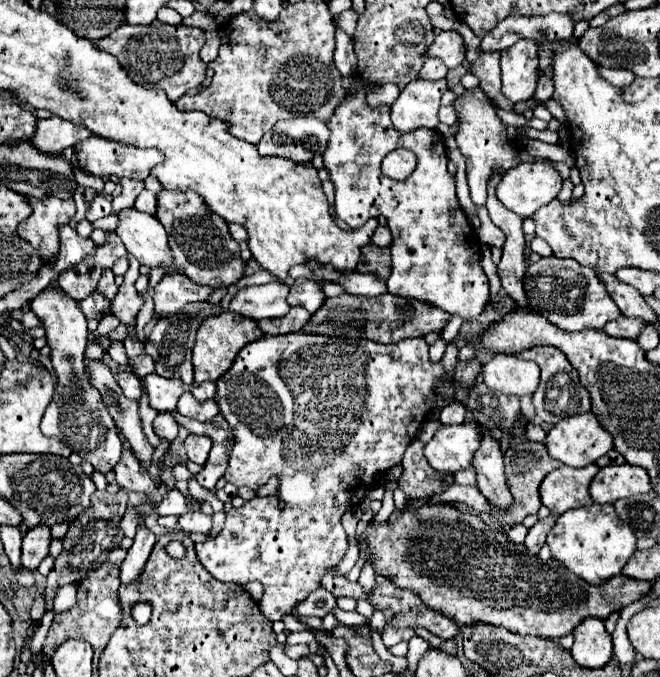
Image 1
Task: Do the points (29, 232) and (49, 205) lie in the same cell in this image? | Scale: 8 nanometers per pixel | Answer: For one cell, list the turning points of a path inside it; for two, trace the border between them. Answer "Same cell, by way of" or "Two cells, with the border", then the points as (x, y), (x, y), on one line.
Same cell, by way of (45, 222)

